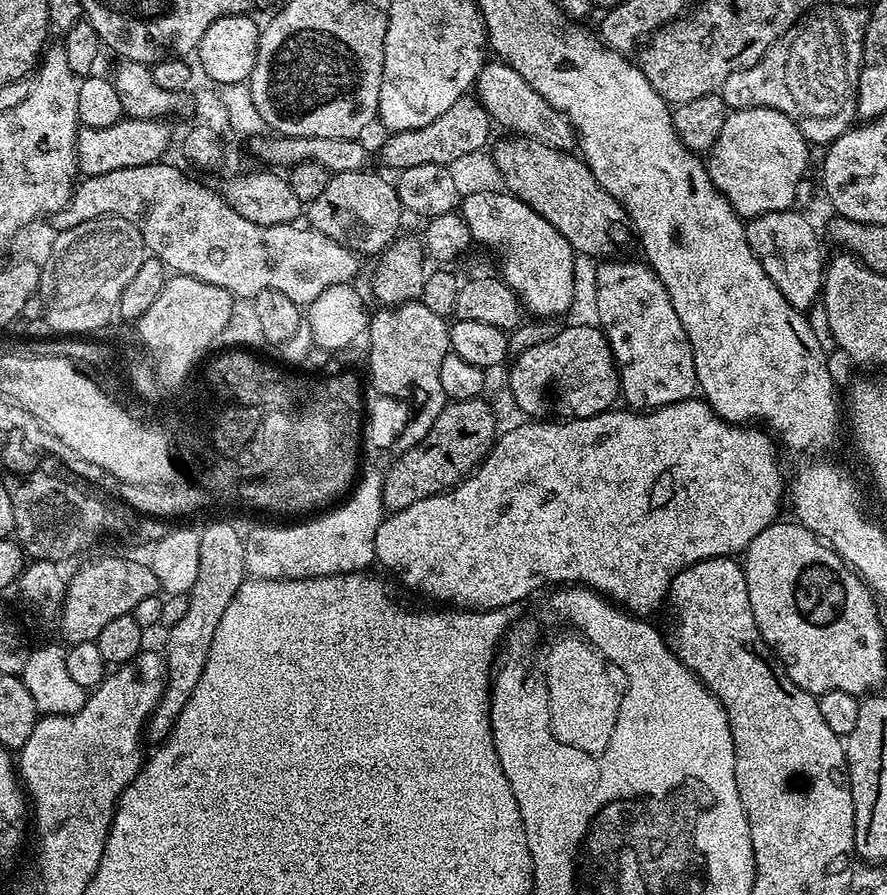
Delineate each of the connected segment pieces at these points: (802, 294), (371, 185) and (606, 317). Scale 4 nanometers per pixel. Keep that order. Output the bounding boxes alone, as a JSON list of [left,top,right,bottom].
[[744,210,826,310],[306,170,402,257],[596,259,698,410]]

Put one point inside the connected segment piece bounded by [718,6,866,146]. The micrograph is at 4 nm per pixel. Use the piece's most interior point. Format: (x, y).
(809, 73)

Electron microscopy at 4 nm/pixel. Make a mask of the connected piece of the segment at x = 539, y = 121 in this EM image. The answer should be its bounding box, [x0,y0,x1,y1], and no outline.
[474,61,578,151]

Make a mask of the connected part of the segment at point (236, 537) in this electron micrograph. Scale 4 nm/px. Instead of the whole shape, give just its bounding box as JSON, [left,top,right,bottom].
[146,524,248,746]

